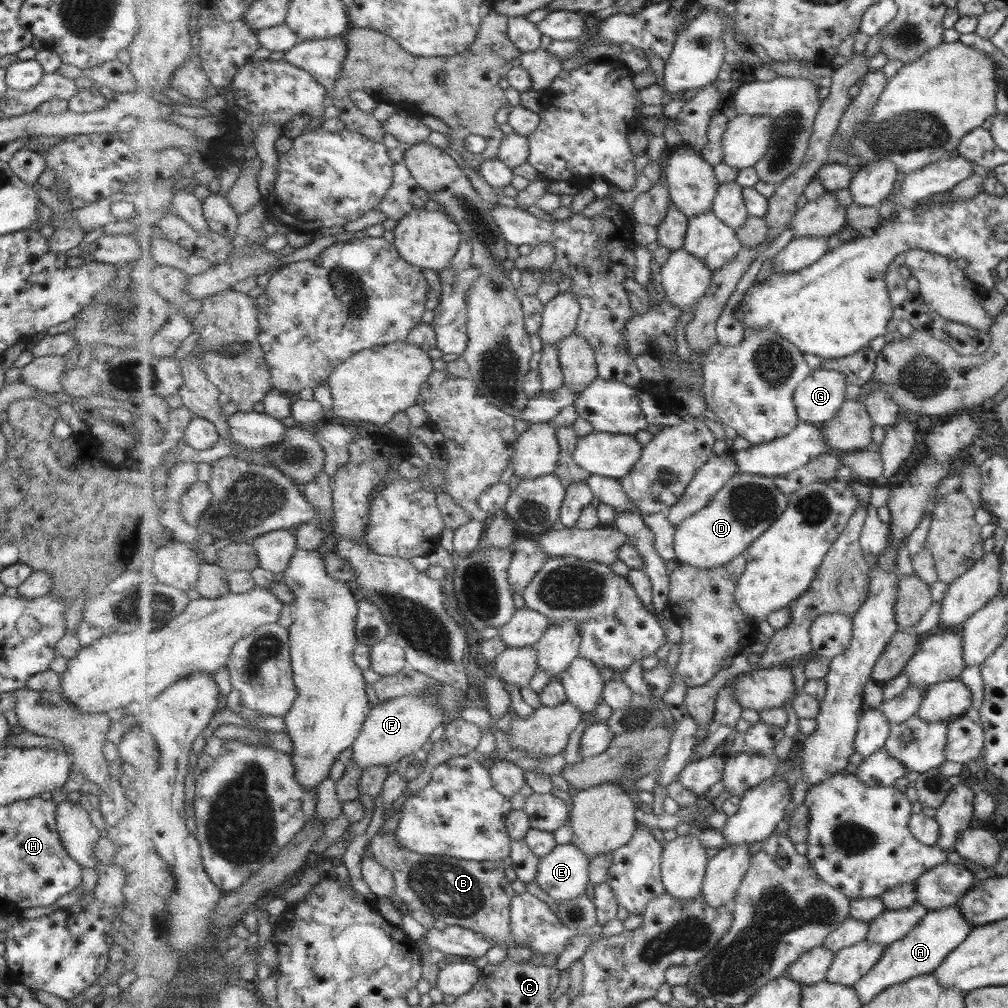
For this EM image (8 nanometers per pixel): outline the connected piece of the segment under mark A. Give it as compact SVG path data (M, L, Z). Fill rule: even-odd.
M956 905L929 911L905 938L890 944L879 963L853 986L858 992L860 1001L863 1005L870 1004L877 995L881 995L887 988L933 972L955 947L966 940L970 931L970 924L963 918L960 908Z

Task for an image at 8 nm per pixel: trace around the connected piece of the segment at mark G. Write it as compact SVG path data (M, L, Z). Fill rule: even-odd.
M815 370L794 395L799 420L823 424L835 419L845 403L847 384L837 370Z

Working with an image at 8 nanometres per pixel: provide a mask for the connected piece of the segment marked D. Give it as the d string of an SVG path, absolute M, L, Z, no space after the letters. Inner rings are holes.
M737 472L709 504L676 527L676 560L695 568L723 567L743 555L786 511L789 504L789 493L781 492L774 478Z

